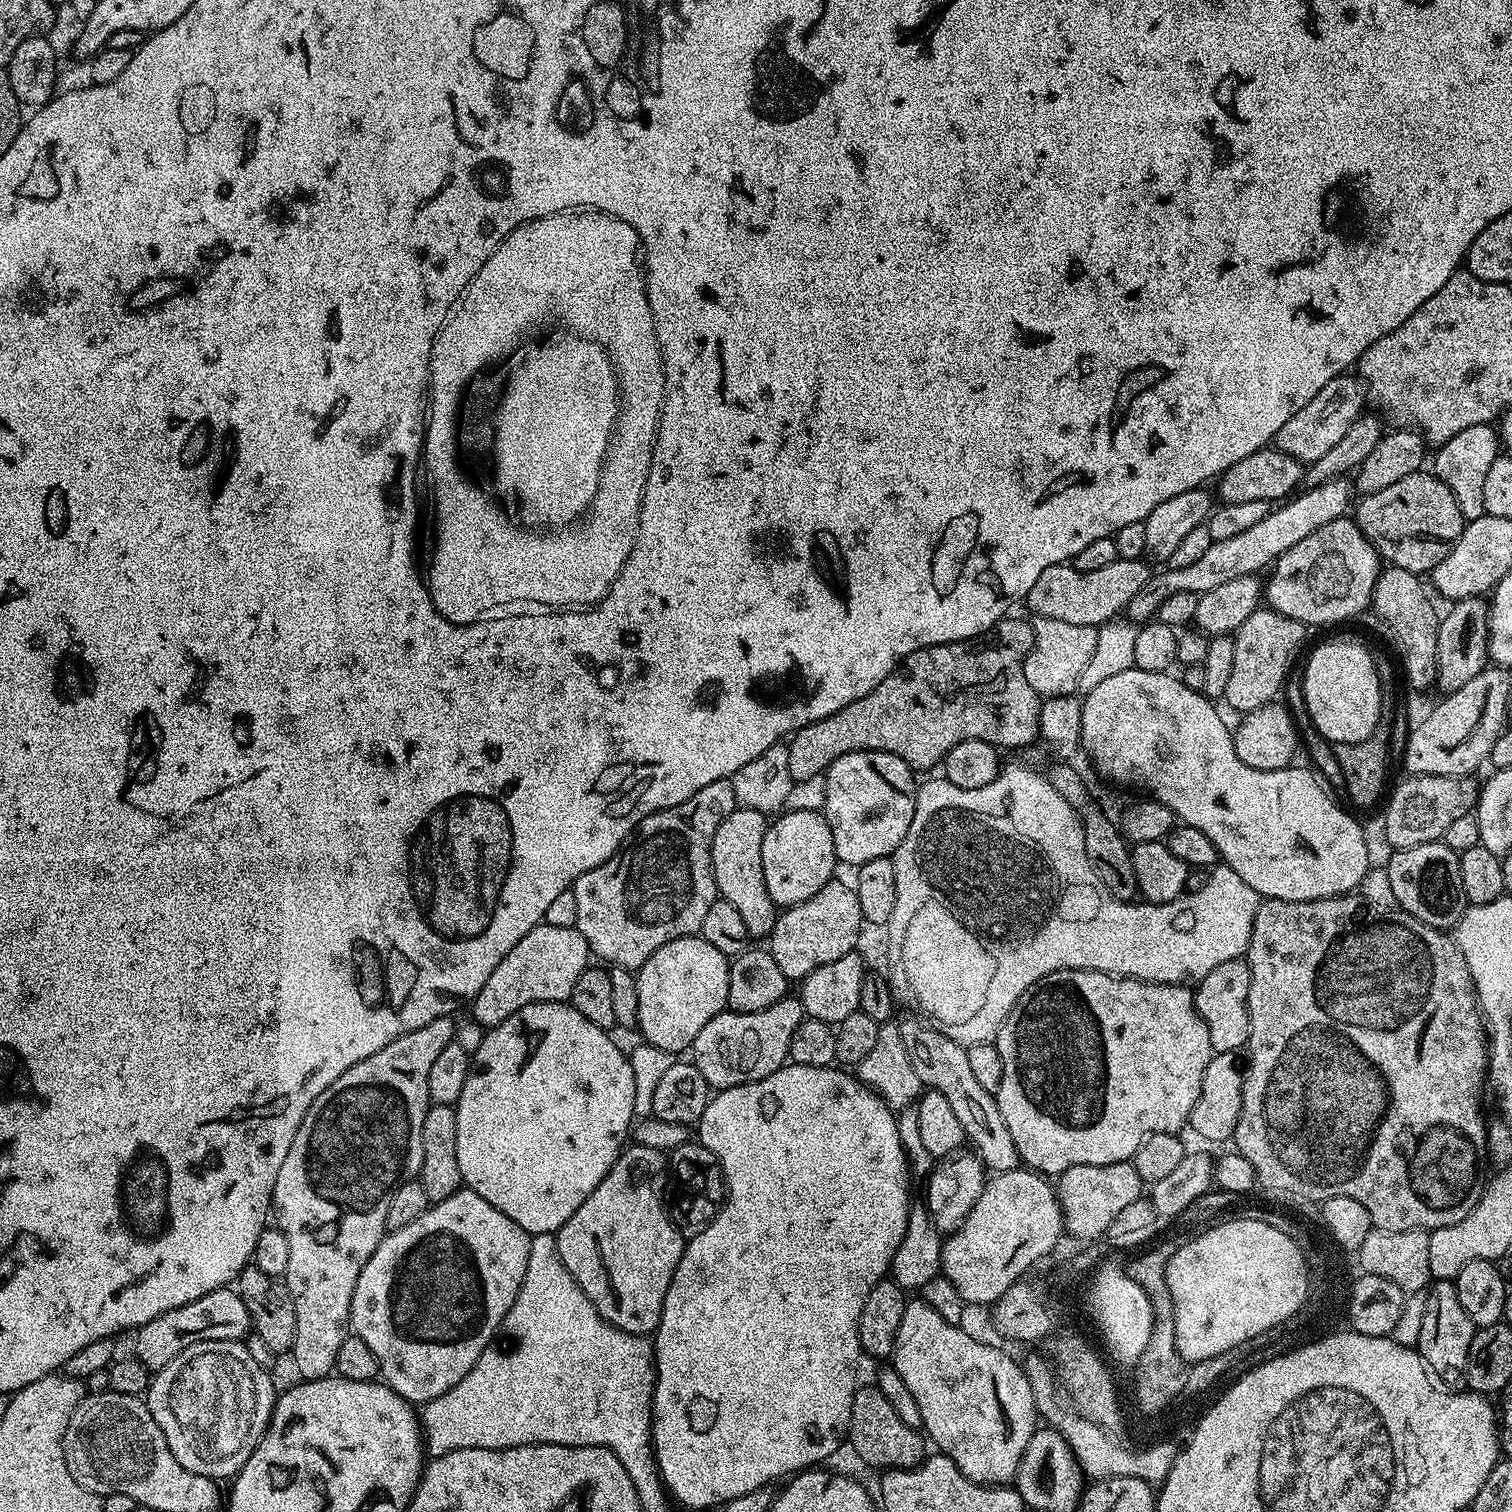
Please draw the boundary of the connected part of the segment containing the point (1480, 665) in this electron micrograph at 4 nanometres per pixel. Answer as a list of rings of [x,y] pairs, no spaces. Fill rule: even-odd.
[[[1471,596],[1457,600],[1447,613],[1443,613],[1438,630],[1438,662],[1436,663],[1435,687],[1447,694],[1466,686],[1474,674],[1489,667],[1488,654],[1488,606],[1489,601],[1483,597]]]

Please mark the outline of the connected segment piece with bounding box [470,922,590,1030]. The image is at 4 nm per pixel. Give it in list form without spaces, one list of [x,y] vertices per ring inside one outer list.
[[[541,922],[537,928],[530,930],[502,962],[490,974],[486,986],[470,1001],[472,1016],[481,1024],[481,1029],[497,1028],[510,1014],[522,1010],[527,1004],[567,1001],[571,997],[578,978],[589,967],[590,949],[586,938],[575,928],[552,926]]]

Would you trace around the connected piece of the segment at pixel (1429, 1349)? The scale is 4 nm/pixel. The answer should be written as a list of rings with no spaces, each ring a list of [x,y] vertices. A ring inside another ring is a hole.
[[[1436,1280],[1426,1292],[1426,1314],[1422,1318],[1418,1351],[1433,1373],[1441,1372],[1444,1375],[1444,1380],[1448,1383],[1445,1385],[1460,1386],[1465,1383],[1463,1371],[1468,1365],[1468,1351],[1476,1329],[1470,1314],[1462,1310],[1462,1302],[1458,1302],[1455,1283],[1451,1280]]]

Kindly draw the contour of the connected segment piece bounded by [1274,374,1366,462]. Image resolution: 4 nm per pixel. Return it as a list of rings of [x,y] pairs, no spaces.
[[[1341,374],[1335,376],[1329,384],[1322,386],[1282,430],[1278,430],[1274,444],[1281,448],[1286,454],[1296,457],[1301,462],[1311,462],[1322,458],[1326,450],[1331,450],[1333,446],[1338,446],[1342,438],[1350,430],[1350,426],[1365,411],[1366,388],[1355,375]]]

